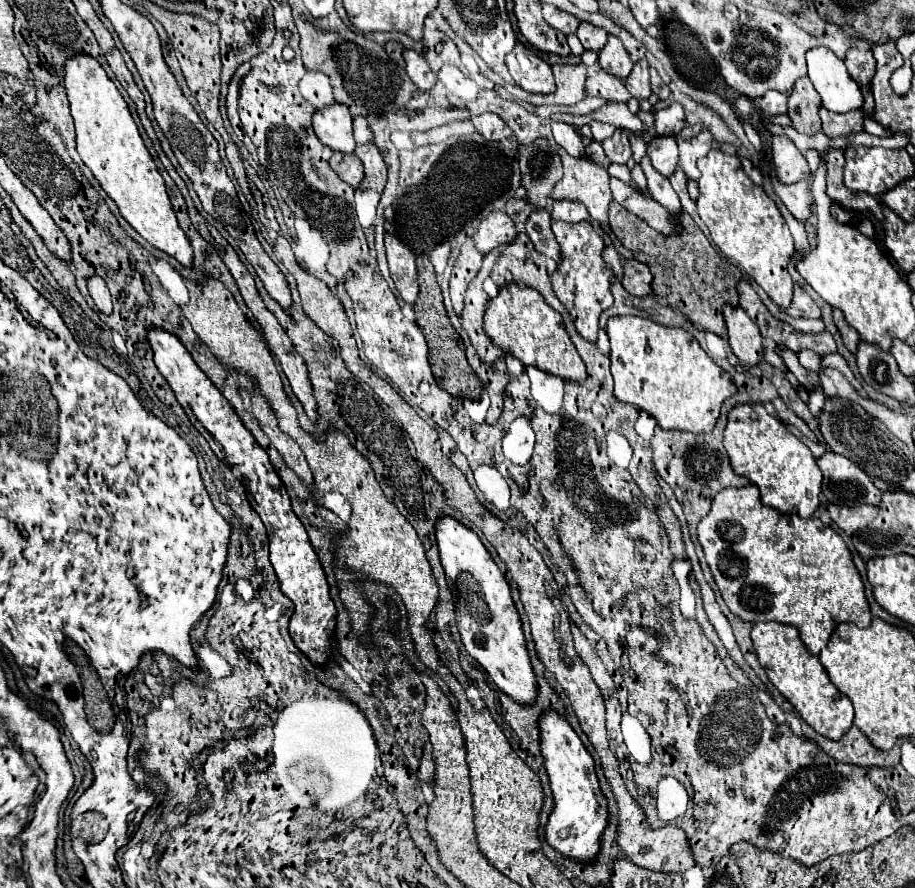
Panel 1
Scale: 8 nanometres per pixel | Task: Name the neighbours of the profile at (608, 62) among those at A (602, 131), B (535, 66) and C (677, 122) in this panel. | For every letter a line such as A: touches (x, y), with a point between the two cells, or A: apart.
A: apart
B: apart
C: apart

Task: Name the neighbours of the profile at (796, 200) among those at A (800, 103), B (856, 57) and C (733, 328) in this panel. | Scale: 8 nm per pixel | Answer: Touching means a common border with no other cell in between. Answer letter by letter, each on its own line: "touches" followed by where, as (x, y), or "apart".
A: apart
B: apart
C: apart

